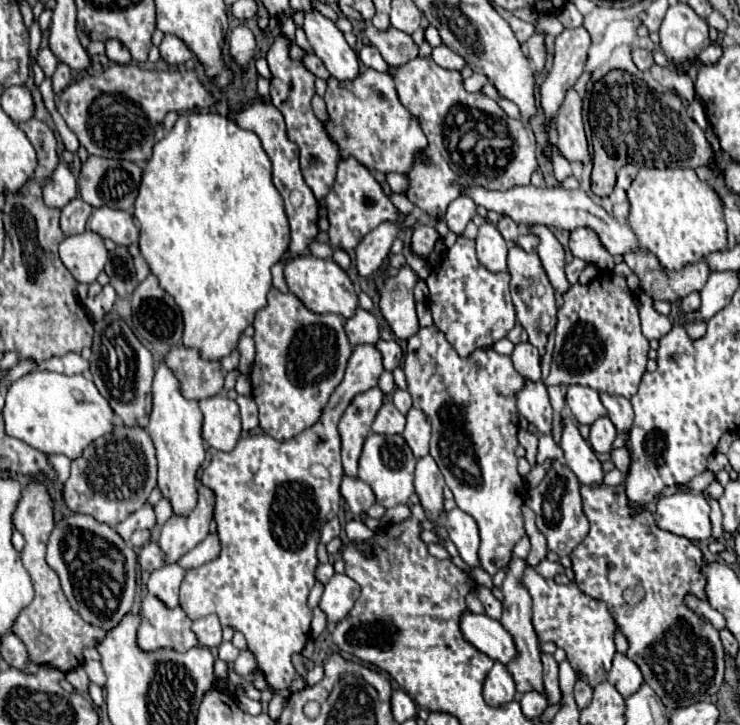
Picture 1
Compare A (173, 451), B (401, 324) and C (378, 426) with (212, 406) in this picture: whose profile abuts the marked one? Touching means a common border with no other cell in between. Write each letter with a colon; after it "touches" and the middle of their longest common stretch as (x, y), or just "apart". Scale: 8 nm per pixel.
A: touches (202, 424)
B: apart
C: apart

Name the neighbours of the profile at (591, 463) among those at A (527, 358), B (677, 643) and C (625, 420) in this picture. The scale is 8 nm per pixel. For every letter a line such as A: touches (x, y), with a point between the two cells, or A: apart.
A: apart
B: touches (592, 486)
C: apart

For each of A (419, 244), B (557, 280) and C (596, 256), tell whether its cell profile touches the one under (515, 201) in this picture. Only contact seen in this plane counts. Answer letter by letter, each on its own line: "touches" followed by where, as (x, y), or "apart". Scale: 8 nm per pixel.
A: apart
B: touches (538, 223)
C: touches (597, 234)

